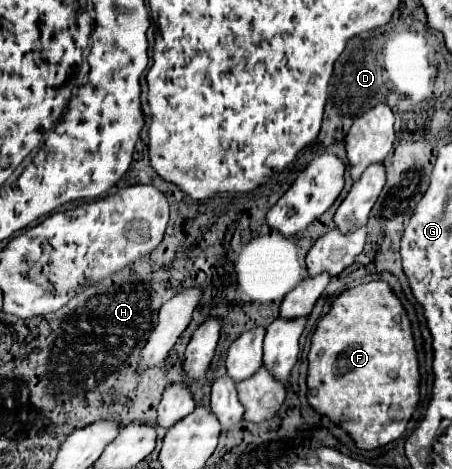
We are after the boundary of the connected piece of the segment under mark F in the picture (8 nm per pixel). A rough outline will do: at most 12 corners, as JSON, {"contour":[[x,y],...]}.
{"contour":[[382,280],[344,290],[308,352],[308,404],[360,450],[402,436],[418,356]]}

